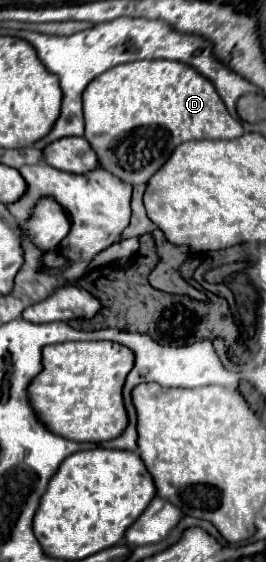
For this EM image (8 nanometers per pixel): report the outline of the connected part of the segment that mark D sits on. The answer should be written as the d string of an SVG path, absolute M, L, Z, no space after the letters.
M136 60L114 66L94 78L82 94L84 100L84 138L92 144L92 150L98 156L98 166L112 172L116 178L124 180L130 186L146 184L148 178L170 158L172 150L188 140L208 138L238 138L244 130L238 120L234 120L216 88L208 78L192 70L182 62L170 60Z

